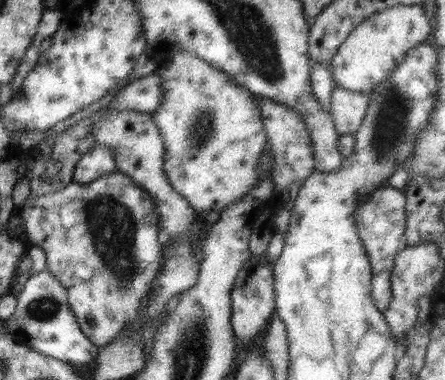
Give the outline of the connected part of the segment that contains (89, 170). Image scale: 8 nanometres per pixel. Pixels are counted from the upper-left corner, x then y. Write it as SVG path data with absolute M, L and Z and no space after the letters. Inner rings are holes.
M96 144L89 149L76 163L73 173L73 182L80 185L92 183L101 175L116 171L113 149L107 145Z

